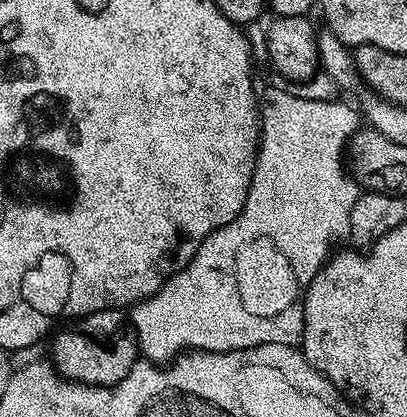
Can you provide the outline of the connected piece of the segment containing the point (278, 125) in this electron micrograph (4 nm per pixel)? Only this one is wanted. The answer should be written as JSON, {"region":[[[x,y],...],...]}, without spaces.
{"region":[[[282,88],[261,93],[258,157],[240,214],[228,226],[208,234],[184,268],[159,292],[133,307],[134,335],[149,363],[166,366],[191,350],[235,352],[265,344],[294,346],[301,341],[308,286],[330,259],[334,240],[349,237],[350,211],[360,195],[360,185],[344,163],[344,153],[360,128],[359,113],[350,108],[338,100],[313,100]]]}

